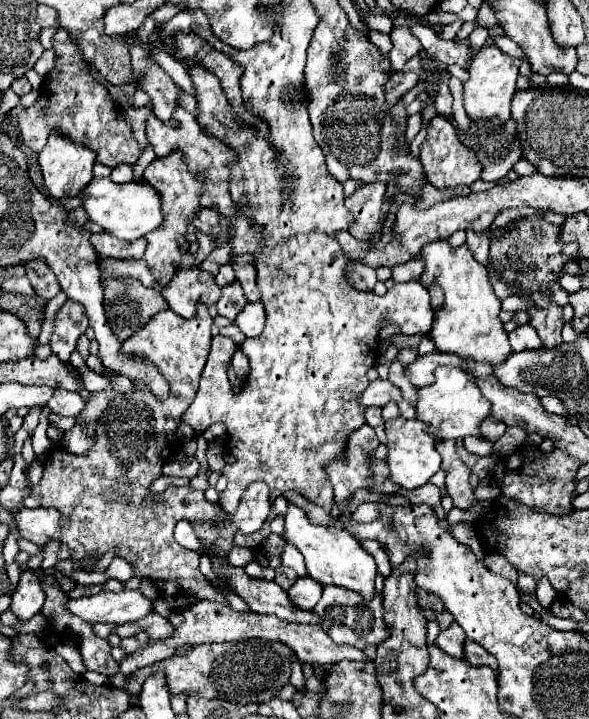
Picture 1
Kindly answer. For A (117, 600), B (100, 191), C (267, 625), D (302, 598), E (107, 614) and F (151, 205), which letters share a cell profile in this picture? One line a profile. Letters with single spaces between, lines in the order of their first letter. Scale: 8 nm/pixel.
A E
B F
C
D

